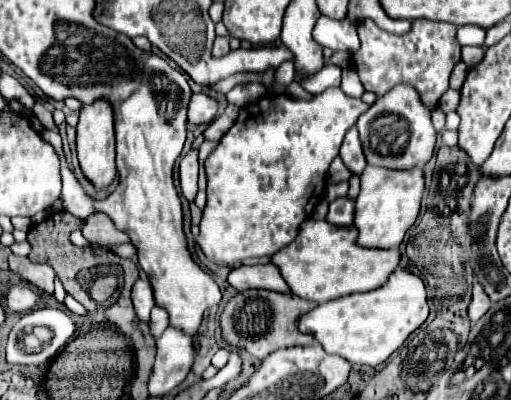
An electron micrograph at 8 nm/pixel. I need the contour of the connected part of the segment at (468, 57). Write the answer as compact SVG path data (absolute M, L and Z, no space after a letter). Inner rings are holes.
M464 46L461 50L461 60L469 67L475 66L482 60L484 50L482 47Z

